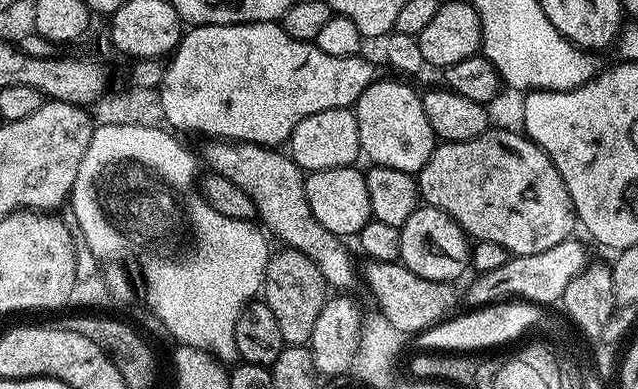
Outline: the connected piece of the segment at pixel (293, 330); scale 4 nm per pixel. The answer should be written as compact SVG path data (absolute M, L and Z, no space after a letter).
M281 248L281 253L273 252L268 258L268 266L264 272L262 300L274 311L274 319L278 319L278 331L282 331L285 346L308 345L312 340L314 322L322 311L325 301L330 297L330 286L325 281L322 271L314 267L306 255L297 249Z

